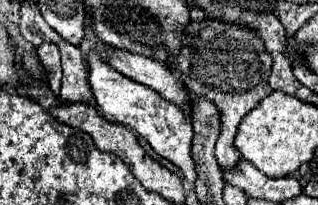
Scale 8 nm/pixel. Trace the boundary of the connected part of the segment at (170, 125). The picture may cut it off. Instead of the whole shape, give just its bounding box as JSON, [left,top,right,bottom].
[87,51,197,181]

